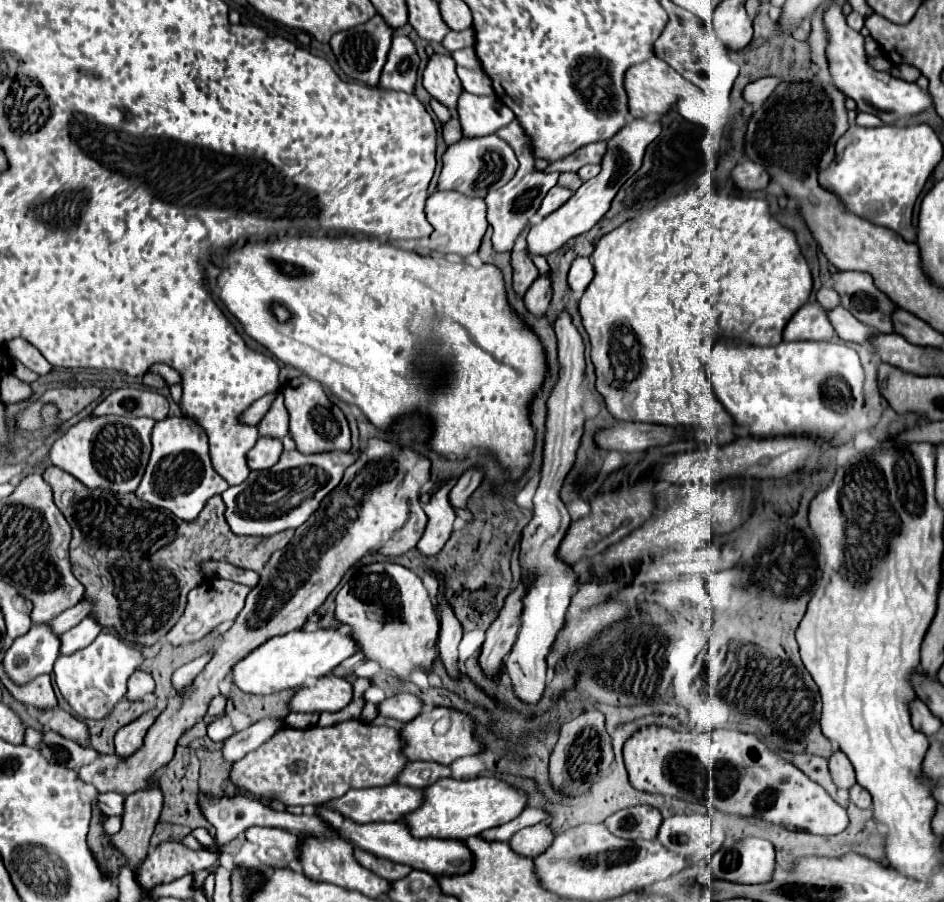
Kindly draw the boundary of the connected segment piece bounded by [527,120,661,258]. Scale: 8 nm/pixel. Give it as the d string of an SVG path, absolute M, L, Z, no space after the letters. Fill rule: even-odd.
M633 120L629 122L625 128L621 128L621 132L617 132L617 136L613 136L607 146L607 154L603 158L601 164L601 172L587 180L577 192L573 192L573 196L553 214L549 214L547 218L543 218L543 222L539 222L537 226L533 226L527 234L527 254L533 256L547 256L555 250L559 250L561 246L565 246L571 238L589 232L599 220L601 216L609 210L613 196L617 194L617 190L623 186L623 182L627 178L631 178L639 168L641 168L641 160L645 154L645 148L659 136L661 132L661 124L659 122L649 122L649 120Z

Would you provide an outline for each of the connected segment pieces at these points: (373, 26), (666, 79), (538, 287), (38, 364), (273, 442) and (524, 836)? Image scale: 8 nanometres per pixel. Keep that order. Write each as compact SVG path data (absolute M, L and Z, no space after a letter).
M375 16L361 26L355 26L355 28L345 30L345 32L337 32L331 38L331 48L333 48L333 54L337 56L341 70L349 78L359 80L367 86L377 86L383 64L387 60L387 52L391 48L391 36L393 36L393 30L389 30L389 26L383 22L381 16Z
M653 56L653 58L649 58L637 66L631 66L627 70L625 90L629 96L629 112L633 118L645 118L649 114L661 116L685 94L685 82L667 62Z
M547 274L543 278L537 278L525 294L525 308L527 308L527 312L531 312L537 318L543 318L543 314L547 312L547 306L551 302L551 286L549 284L551 284L551 280Z
M15 338L7 344L7 354L15 360L19 360L23 366L27 366L29 370L37 372L39 376L45 376L49 374L53 368L51 364L41 356L41 352L37 348L33 348L29 342L21 340L21 338Z
M259 438L247 454L247 466L251 470L267 470L277 464L283 452L283 444L277 438Z
M541 822L537 826L529 826L529 828L519 830L509 840L509 844L511 844L513 850L517 850L517 854L535 858L541 852L545 852L545 848L549 848L549 844L553 842L553 838L555 838L555 834L553 834L551 826L545 824L545 822Z

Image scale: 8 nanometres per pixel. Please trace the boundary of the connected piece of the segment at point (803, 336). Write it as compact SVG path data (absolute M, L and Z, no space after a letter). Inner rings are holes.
M817 302L801 306L783 330L783 340L831 340L835 330Z

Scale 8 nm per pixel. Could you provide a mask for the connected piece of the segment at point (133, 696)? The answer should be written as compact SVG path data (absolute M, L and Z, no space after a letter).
M137 670L131 678L129 678L129 686L127 686L127 694L125 700L129 702L137 702L143 700L149 692L155 690L155 680L151 678L151 674Z

